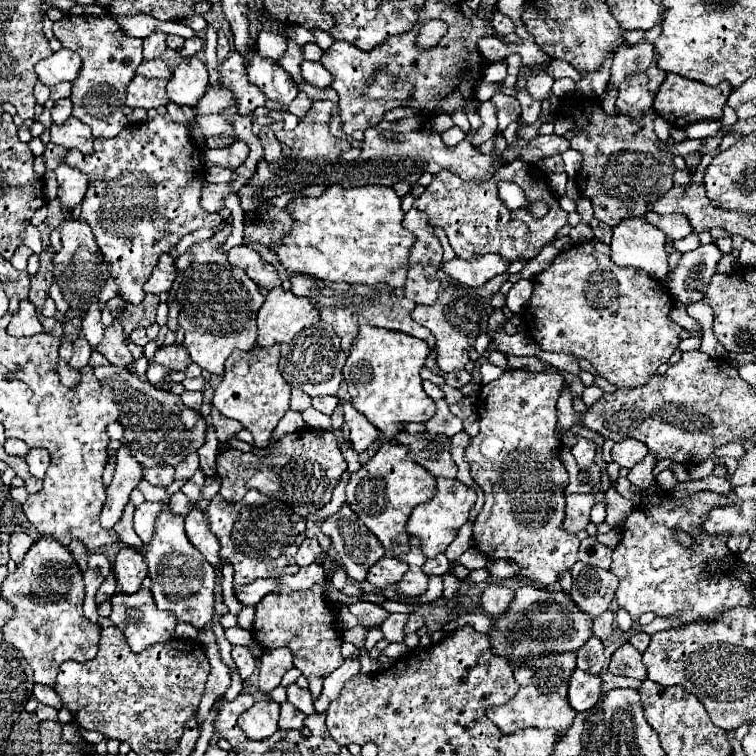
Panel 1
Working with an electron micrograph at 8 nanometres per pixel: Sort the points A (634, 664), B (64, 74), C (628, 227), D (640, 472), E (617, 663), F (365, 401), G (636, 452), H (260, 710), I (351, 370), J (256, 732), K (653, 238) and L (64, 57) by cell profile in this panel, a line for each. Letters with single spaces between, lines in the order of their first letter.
A E
B L
C K
D
F I
G
H J

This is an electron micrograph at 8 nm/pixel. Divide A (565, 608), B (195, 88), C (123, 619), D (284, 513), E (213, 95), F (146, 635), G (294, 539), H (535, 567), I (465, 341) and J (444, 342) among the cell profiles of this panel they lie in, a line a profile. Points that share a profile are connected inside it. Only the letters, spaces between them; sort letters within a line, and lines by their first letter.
A
B
C F
D G
E
H
I J

